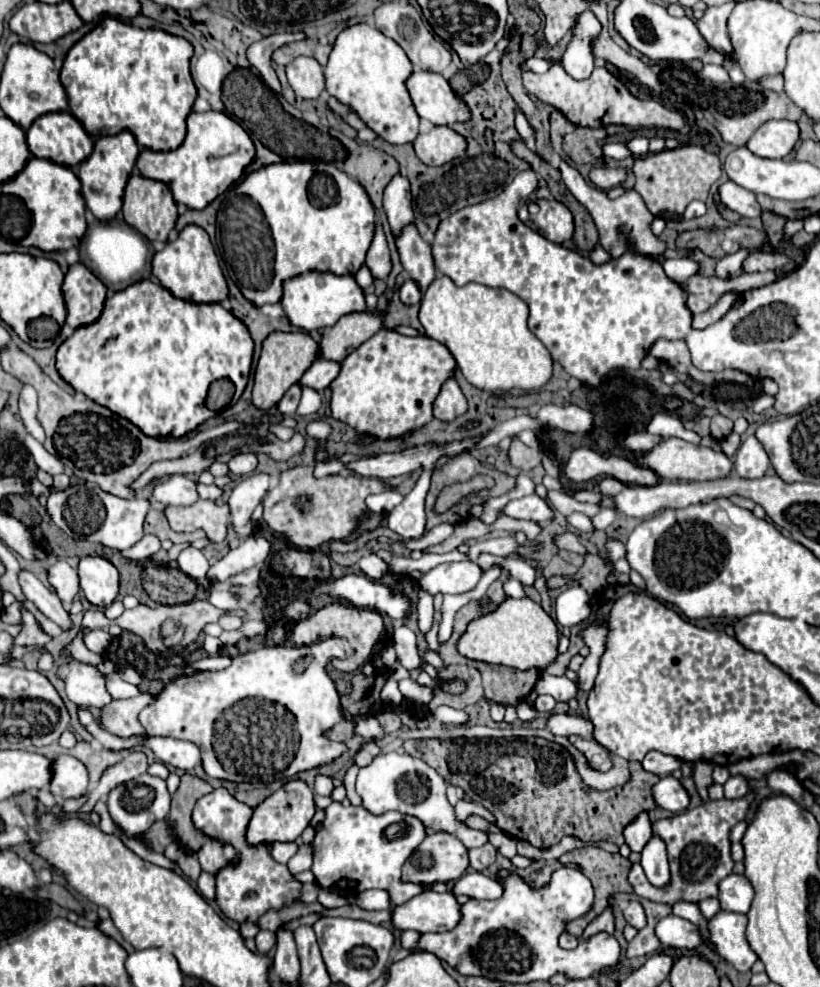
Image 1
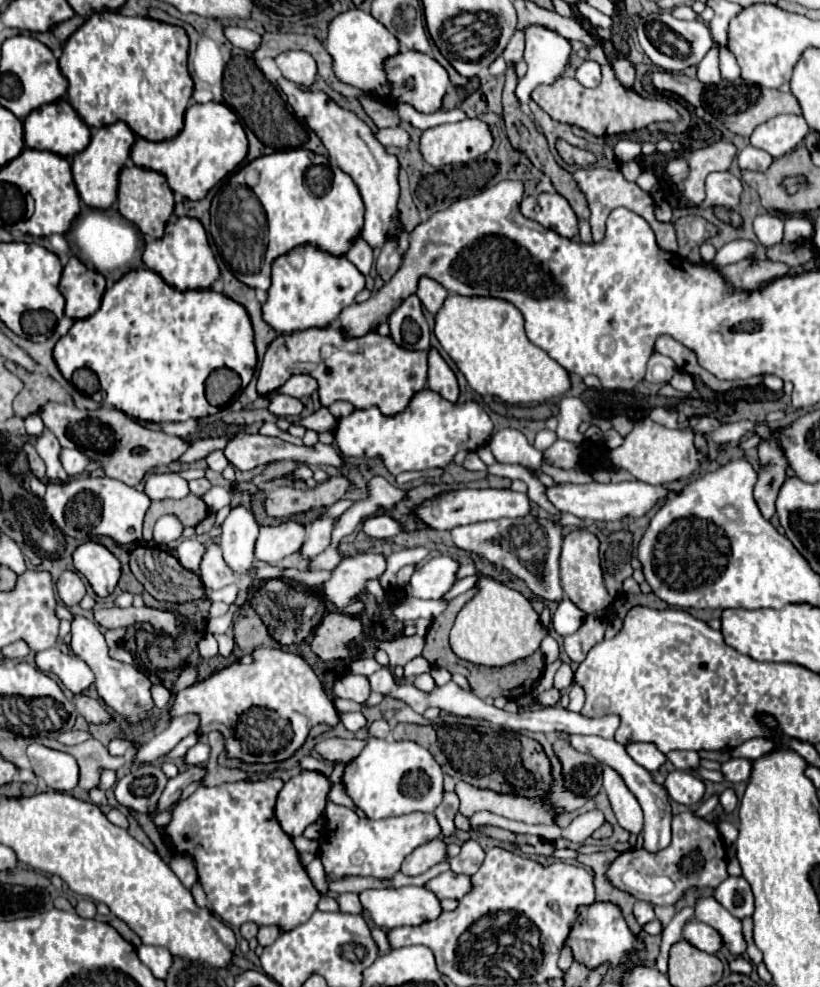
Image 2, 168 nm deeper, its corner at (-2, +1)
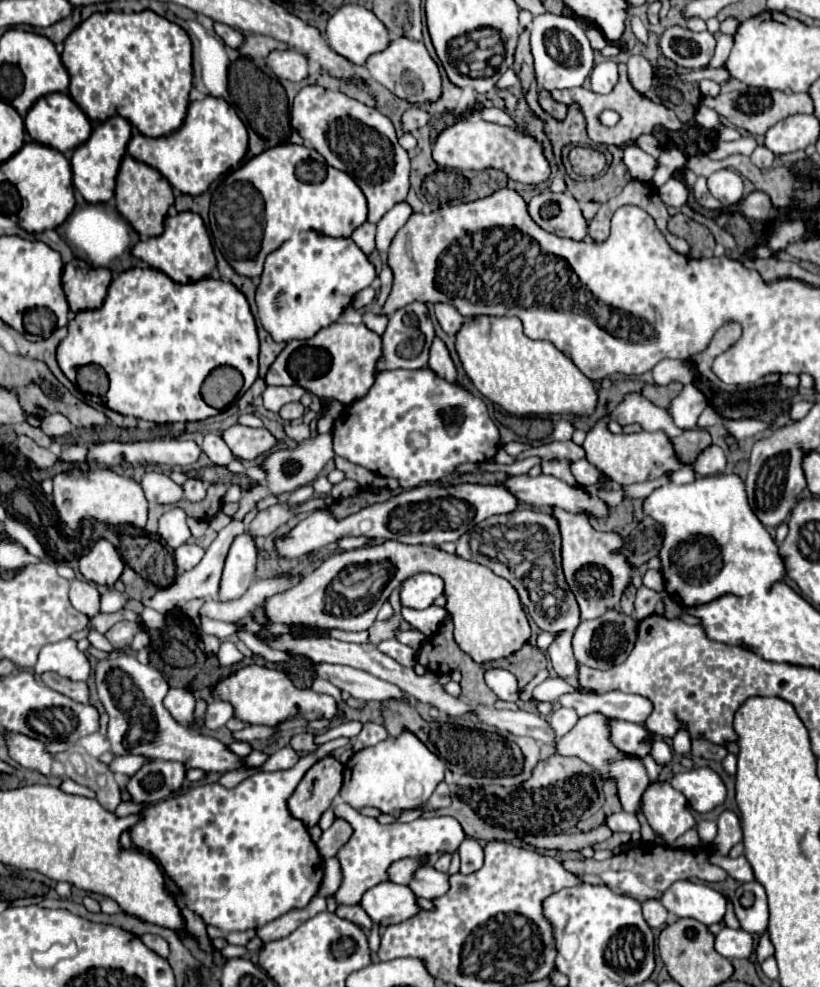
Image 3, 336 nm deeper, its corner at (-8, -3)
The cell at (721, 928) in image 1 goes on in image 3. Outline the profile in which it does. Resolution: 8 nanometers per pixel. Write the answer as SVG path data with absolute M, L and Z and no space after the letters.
M677 881L663 893L661 899L665 909L677 917L691 917L703 925L725 921L725 897L703 883Z

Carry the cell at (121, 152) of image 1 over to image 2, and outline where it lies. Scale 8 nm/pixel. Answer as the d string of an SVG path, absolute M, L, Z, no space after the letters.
M117 121L113 125L105 125L97 129L89 141L89 145L77 153L71 161L71 171L73 171L73 181L77 185L77 191L81 199L93 207L93 209L109 209L113 201L117 199L117 185L119 185L119 171L125 165L131 145L135 141L135 133L123 123Z

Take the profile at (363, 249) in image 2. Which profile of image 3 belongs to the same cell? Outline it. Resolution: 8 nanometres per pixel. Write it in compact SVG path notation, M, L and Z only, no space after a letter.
M363 223L359 229L353 231L351 239L359 245L359 249L369 257L375 251L375 225Z

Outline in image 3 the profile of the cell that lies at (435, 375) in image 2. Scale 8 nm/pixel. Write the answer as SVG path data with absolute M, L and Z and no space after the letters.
M435 337L433 345L431 345L429 369L431 369L435 375L439 375L439 377L443 377L445 381L449 381L449 383L455 383L455 381L457 381L455 365L453 365L453 361L451 361L451 357L449 357L449 351L447 351L445 343L443 343L439 337Z

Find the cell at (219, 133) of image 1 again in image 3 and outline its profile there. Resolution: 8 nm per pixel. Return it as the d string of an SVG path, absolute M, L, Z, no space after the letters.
M205 97L203 101L193 101L189 105L181 129L157 139L135 133L127 145L127 151L133 159L157 169L181 193L199 195L205 193L209 185L225 175L229 169L239 169L249 149L247 141L247 129L239 119L237 111L223 99Z

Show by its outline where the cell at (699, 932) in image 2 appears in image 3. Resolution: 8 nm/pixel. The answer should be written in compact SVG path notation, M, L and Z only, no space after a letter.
M723 927L717 935L715 935L715 951L727 959L747 959L753 951L753 935L739 929L729 929Z

